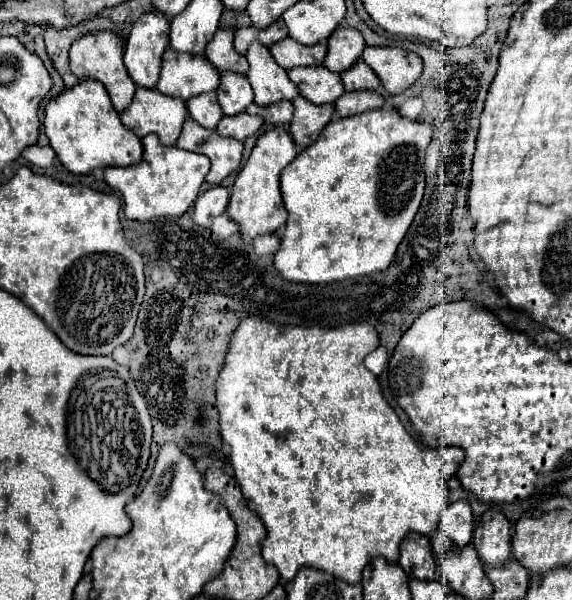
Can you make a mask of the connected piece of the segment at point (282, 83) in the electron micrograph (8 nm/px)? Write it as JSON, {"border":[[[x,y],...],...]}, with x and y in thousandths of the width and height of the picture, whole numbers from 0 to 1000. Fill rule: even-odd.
{"border":[[[437,75],[430,98],[437,105],[434,135],[444,148],[448,175],[465,178],[486,168],[510,168],[514,162],[521,162],[521,145],[503,132],[503,122],[479,102],[462,75]]]}

